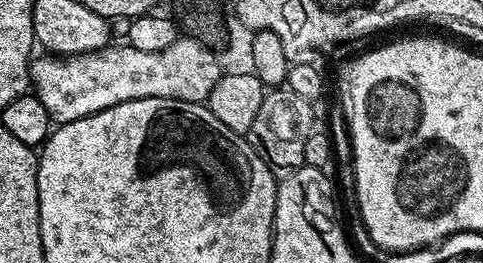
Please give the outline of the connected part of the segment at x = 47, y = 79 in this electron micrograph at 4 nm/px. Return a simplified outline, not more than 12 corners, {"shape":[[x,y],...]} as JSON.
{"shape":[[187,37],[44,53],[30,87],[57,124],[146,97],[204,103],[217,52]]}

